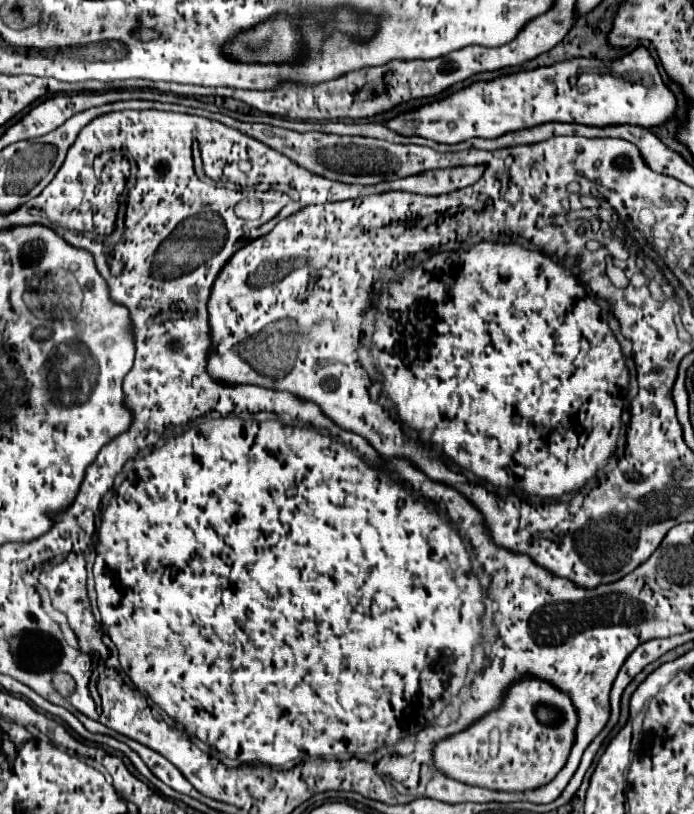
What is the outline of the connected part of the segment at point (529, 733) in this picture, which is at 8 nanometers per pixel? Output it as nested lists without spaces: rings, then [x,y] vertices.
[[[521,674],[505,690],[501,704],[469,728],[433,746],[433,764],[445,776],[499,792],[525,792],[549,784],[565,766],[579,716],[565,692],[533,674]]]

